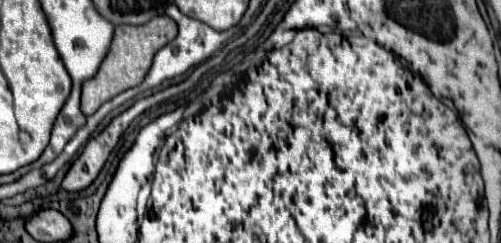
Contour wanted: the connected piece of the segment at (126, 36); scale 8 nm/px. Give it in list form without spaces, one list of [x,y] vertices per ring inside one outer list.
[[[168,16],[152,18],[150,22],[140,24],[140,26],[132,26],[132,24],[118,26],[116,34],[114,34],[114,42],[110,46],[110,54],[102,62],[100,72],[92,80],[84,82],[84,86],[82,86],[82,112],[86,116],[92,116],[104,102],[112,100],[114,96],[118,96],[120,92],[124,92],[128,88],[142,84],[142,80],[146,78],[146,74],[152,66],[154,54],[160,48],[164,48],[168,42],[172,42],[176,36],[178,36],[178,26]]]

